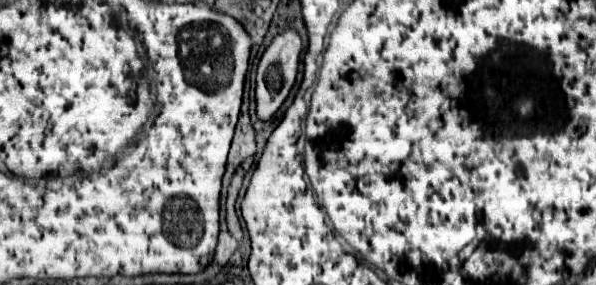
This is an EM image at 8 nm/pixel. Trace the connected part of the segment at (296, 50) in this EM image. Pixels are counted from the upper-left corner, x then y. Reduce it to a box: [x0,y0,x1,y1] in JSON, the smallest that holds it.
[255,29,303,119]

